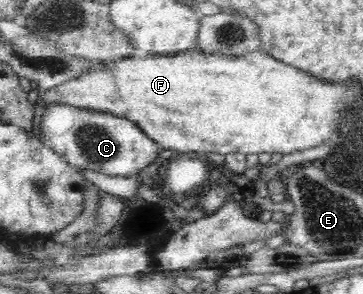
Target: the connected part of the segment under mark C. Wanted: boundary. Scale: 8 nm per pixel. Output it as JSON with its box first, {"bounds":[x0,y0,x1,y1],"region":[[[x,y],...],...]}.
{"bounds":[39,103,159,178],"region":[[[51,103],[45,106],[39,125],[39,139],[51,148],[59,157],[63,158],[72,168],[76,170],[93,170],[107,176],[129,178],[133,173],[139,174],[159,153],[159,147],[149,139],[135,123],[122,117],[115,117],[110,113],[98,113],[90,109],[78,109],[69,105]]]}

